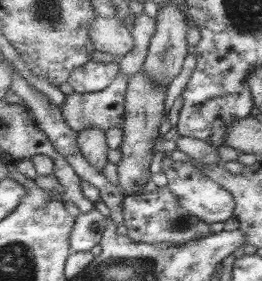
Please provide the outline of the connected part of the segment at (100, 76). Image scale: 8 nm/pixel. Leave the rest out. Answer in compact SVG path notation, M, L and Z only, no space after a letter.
M88 60L86 64L70 72L66 82L72 87L73 92L96 92L106 88L118 73L117 60L108 64Z

